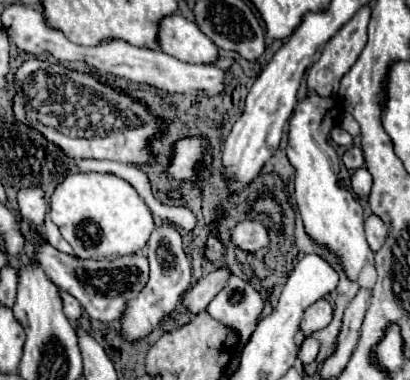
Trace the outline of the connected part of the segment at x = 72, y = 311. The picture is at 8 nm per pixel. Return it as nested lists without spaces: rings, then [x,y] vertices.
[[[59,291],[59,297],[63,301],[63,313],[69,317],[69,321],[77,321],[79,315],[81,315],[81,311],[83,311],[81,305],[79,305],[79,301],[73,295],[65,293],[65,291]]]

